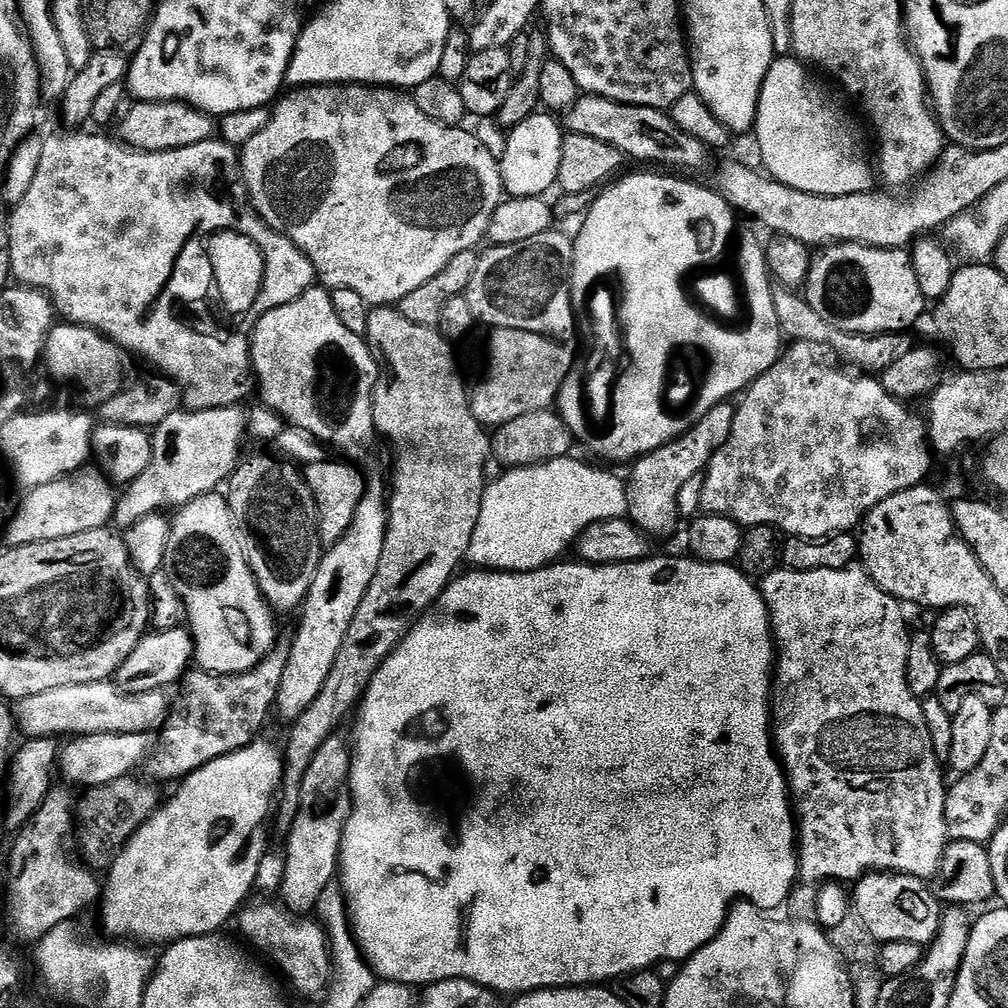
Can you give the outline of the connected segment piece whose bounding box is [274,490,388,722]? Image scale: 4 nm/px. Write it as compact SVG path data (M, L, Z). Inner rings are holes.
M372 490L365 491L358 510L354 510L354 518L346 534L321 555L314 582L299 613L300 625L296 628L296 636L291 637L290 658L286 658L282 686L278 686L276 695L275 715L280 715L285 722L298 719L302 710L306 710L306 706L310 706L310 702L322 694L322 686L326 686L326 678L334 667L334 658L338 658L346 630L350 630L354 613L358 606L362 606L362 598L366 598L370 582L374 582L378 562L382 559L387 529L388 509L385 497L380 497Z

